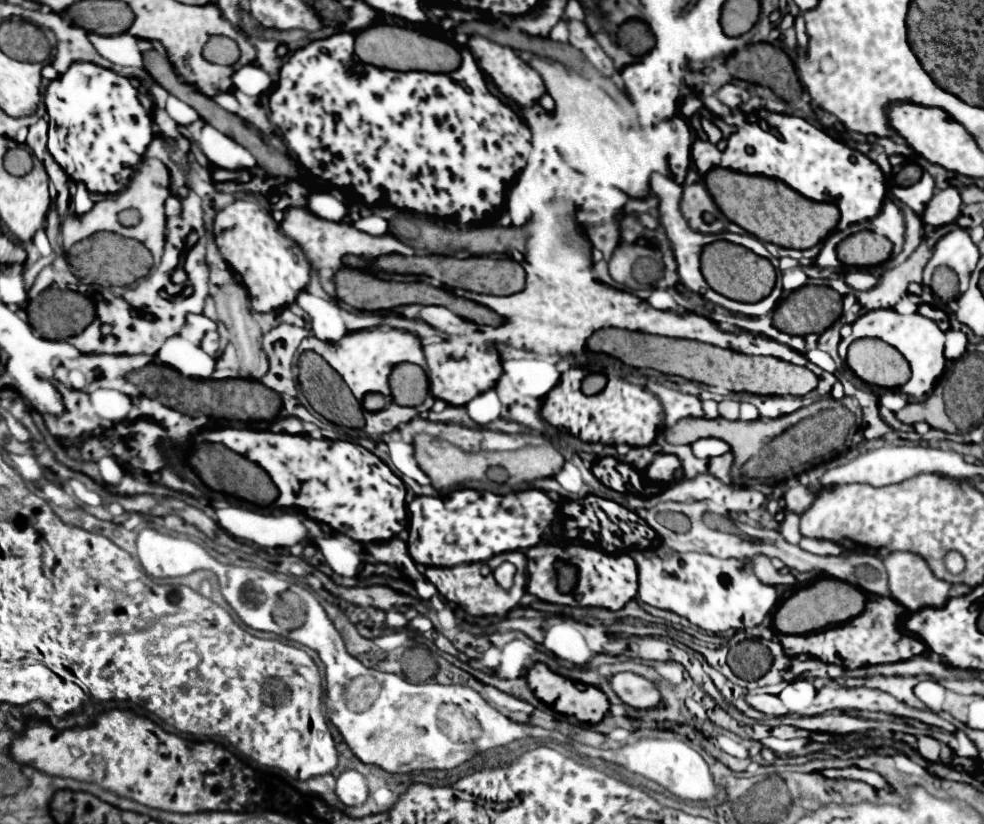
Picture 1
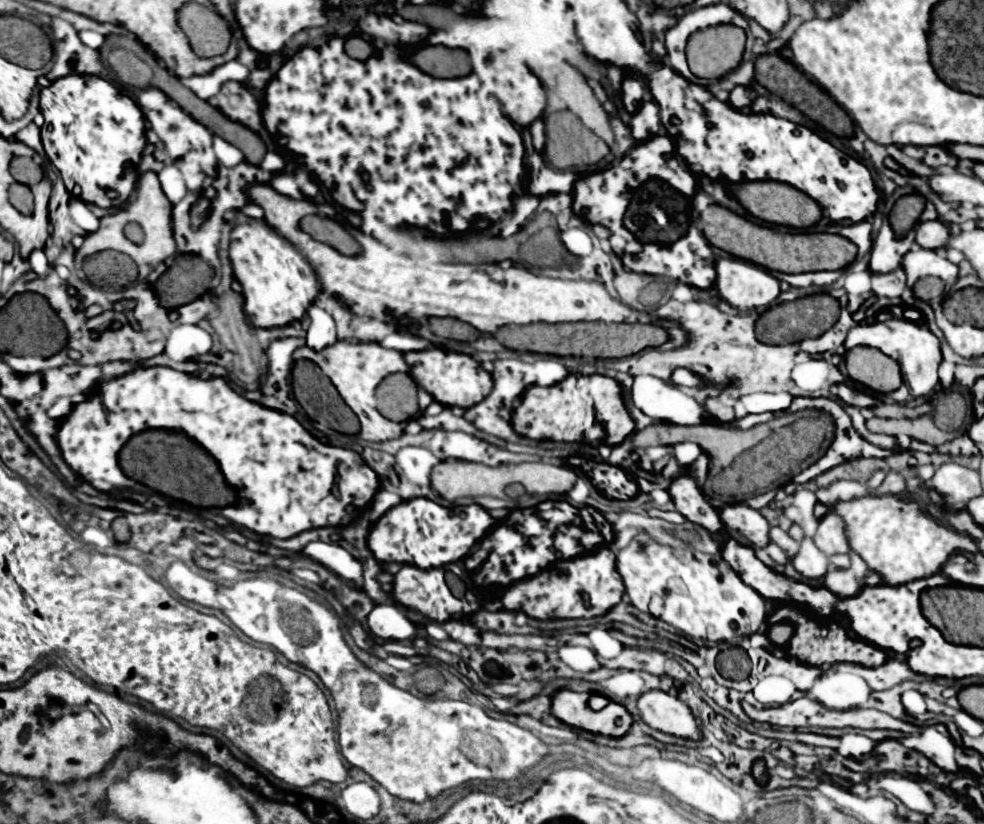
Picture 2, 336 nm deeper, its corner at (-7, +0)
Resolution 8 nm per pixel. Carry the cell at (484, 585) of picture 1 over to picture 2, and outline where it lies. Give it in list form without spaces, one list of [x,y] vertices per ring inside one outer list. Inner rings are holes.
[[[404,565],[396,575],[394,575],[394,591],[392,597],[412,609],[418,609],[422,615],[444,623],[448,621],[454,613],[464,613],[464,615],[472,615],[482,607],[482,597],[480,595],[472,595],[472,603],[466,599],[458,599],[452,595],[452,591],[446,585],[444,579],[444,569],[420,569],[416,565]]]

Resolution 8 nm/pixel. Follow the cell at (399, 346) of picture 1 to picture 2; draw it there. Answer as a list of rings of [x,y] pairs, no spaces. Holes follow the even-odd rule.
[[[350,339],[350,341],[336,341],[334,345],[330,345],[322,351],[314,351],[314,349],[304,345],[298,351],[294,351],[294,359],[310,359],[316,365],[320,365],[320,369],[330,377],[330,381],[336,385],[342,399],[348,403],[348,407],[360,419],[360,425],[362,425],[360,435],[358,435],[360,439],[364,439],[364,441],[388,441],[388,439],[396,439],[402,435],[404,423],[394,423],[394,421],[382,417],[380,411],[376,409],[376,397],[374,397],[378,383],[386,375],[398,373],[398,371],[410,371],[408,363],[404,361],[404,355],[400,351],[386,349],[380,343],[366,343],[366,341]]]

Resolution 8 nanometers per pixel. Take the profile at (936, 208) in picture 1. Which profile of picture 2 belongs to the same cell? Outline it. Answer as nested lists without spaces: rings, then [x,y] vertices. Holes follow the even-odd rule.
[[[934,219],[934,221],[924,221],[916,227],[916,243],[924,249],[938,249],[946,243],[950,231],[948,225],[942,219]]]

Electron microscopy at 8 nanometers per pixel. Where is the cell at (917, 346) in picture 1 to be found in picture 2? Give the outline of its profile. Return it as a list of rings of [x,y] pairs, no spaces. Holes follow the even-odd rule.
[[[890,319],[884,323],[872,323],[872,325],[856,325],[850,329],[850,333],[844,341],[844,347],[852,349],[856,345],[876,347],[882,353],[886,353],[898,361],[898,365],[902,369],[903,383],[896,391],[888,395],[894,402],[904,403],[904,401],[910,401],[912,397],[922,397],[936,389],[942,353],[940,353],[938,337],[928,327],[916,325],[906,319]]]

